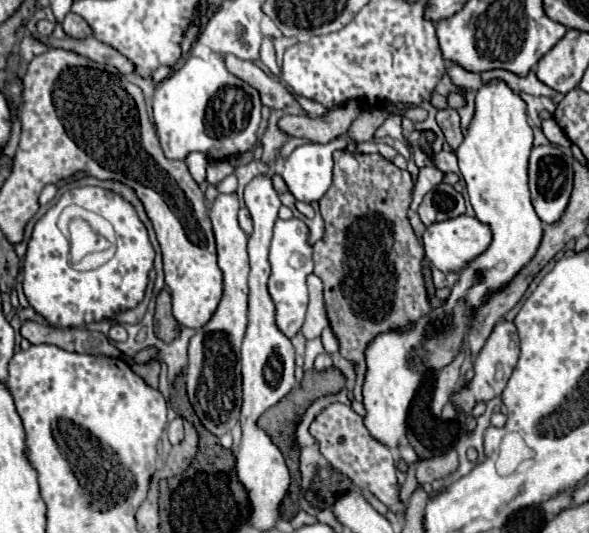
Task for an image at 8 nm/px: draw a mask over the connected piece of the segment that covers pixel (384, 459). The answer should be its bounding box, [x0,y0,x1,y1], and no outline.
[310,403,406,515]

